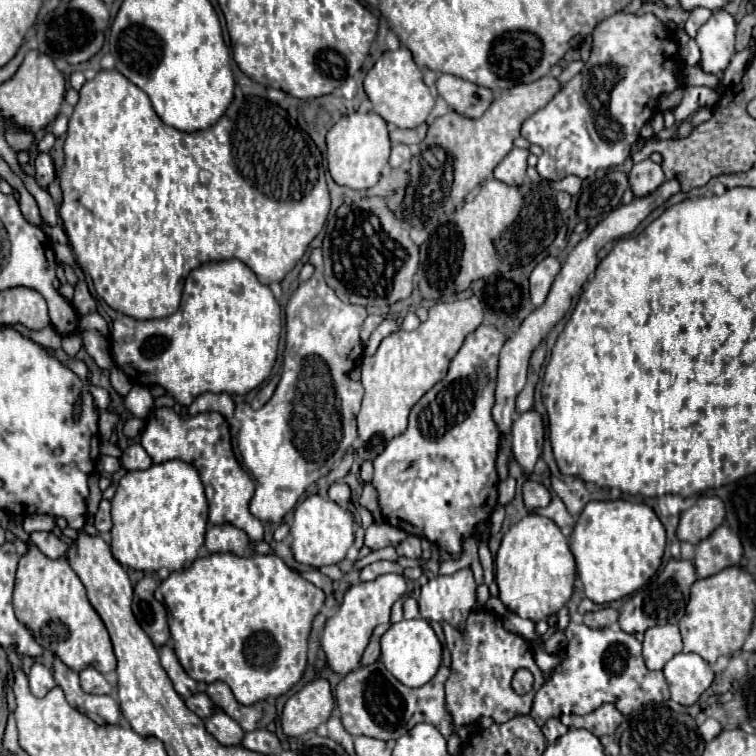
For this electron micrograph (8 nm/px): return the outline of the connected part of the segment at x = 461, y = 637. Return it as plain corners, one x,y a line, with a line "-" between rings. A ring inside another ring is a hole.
474,609
466,621
464,631
450,627
444,623
444,635
446,635
446,645
452,653
452,665
450,665
450,677
446,681
446,709
450,709
450,715
454,717
454,727
462,727
462,725
470,725
474,721
478,721
480,717
492,717
496,723
506,723
512,717
518,715
528,715
534,703
534,695
536,691
544,685
544,673
538,669
538,665
534,663
534,655
532,655
532,643
526,641
520,635
514,635
510,631
506,631
502,627
502,619
486,609
-
526,667
532,671
534,675
534,687
530,693
526,695
518,695
512,687
512,675
520,669

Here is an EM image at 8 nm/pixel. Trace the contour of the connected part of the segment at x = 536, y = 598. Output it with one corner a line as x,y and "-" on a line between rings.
530,513
504,535
496,555
496,583
502,603
534,623
556,615
574,593
576,561
566,537
552,519

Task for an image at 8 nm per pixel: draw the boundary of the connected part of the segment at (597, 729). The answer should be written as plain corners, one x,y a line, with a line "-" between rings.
602,705
602,709
596,709
594,713
588,715
568,715
562,719
562,723
570,729
588,729
596,737
602,735
614,735
618,725
622,723
622,713
614,709
614,705

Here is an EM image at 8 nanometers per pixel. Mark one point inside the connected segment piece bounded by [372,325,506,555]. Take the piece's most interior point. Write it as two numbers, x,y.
438,480

